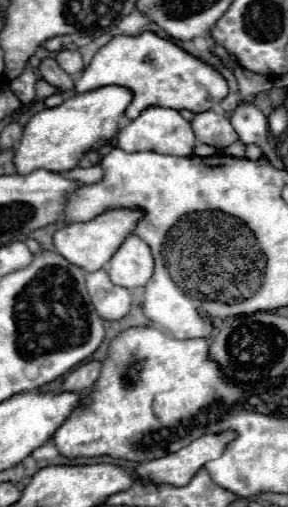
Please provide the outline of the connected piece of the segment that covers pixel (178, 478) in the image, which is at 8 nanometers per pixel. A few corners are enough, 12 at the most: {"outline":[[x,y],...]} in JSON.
{"outline":[[235,431],[201,435],[181,451],[141,463],[135,477],[187,485],[221,457]]}

